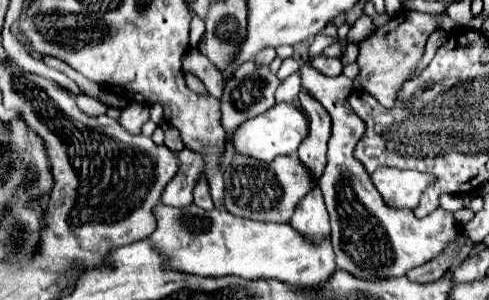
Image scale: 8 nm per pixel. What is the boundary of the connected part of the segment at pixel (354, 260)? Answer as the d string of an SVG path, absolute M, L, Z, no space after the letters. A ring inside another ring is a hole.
M310 63L300 65L300 79L302 89L306 89L306 93L312 93L312 97L322 103L332 119L328 163L324 175L318 181L318 187L330 213L332 249L338 269L344 269L358 279L378 281L386 277L402 277L410 269L438 257L448 245L452 245L460 237L462 231L450 211L436 209L424 219L418 219L412 211L392 209L382 201L370 181L370 175L354 157L354 147L364 135L366 125L358 117L354 117L354 111L346 101L352 93L352 79L344 75L326 77L318 73L318 69L314 69Z

